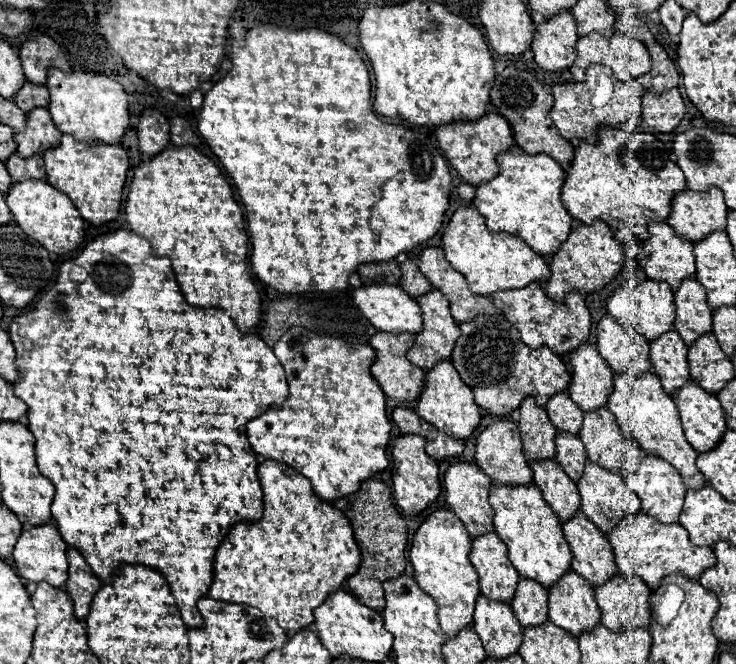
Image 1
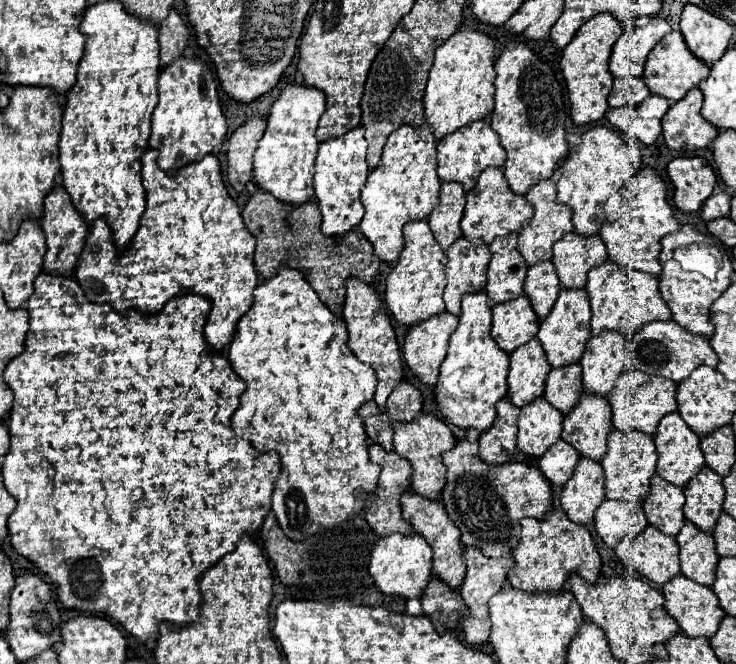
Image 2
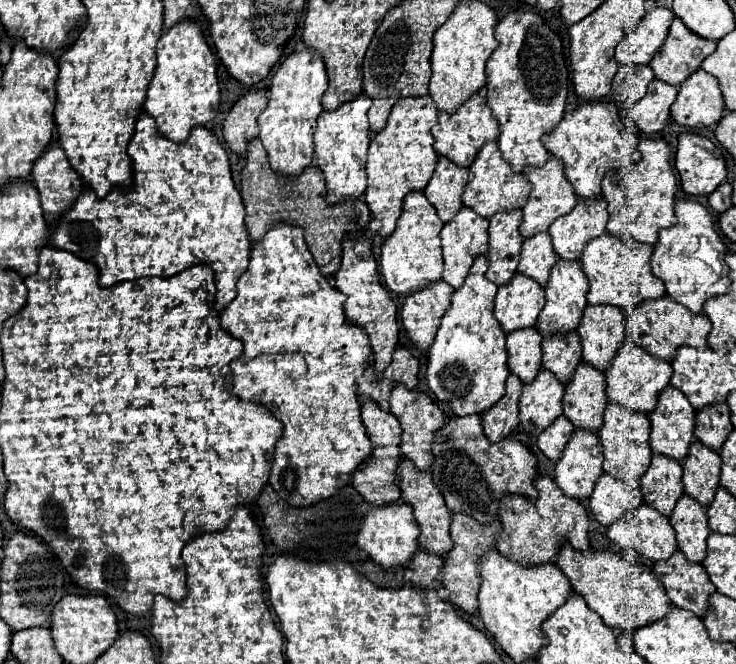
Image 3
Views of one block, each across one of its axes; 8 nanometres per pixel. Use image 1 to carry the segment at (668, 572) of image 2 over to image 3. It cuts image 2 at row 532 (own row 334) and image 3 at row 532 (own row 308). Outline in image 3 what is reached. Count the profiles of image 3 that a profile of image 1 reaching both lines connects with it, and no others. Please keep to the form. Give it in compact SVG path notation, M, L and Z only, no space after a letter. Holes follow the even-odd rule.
M642 504L630 512L626 512L626 516L622 516L622 520L614 522L610 528L608 528L608 538L614 540L620 548L624 550L634 550L638 552L640 556L652 560L652 562L662 562L662 560L668 560L676 550L676 532L670 524L670 520L662 514L658 514L656 508L650 508L648 504Z

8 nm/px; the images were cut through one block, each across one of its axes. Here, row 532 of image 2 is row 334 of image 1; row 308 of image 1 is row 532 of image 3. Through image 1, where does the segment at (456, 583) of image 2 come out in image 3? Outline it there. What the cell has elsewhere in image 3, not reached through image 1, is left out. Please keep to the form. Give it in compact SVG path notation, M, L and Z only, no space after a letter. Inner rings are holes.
M404 458L400 462L398 470L396 470L396 484L398 484L400 492L402 492L402 500L412 506L414 518L420 524L420 530L422 530L420 538L418 538L420 546L426 552L432 552L432 554L438 554L438 556L444 558L450 552L450 548L452 548L452 538L450 538L450 532L448 532L450 530L450 522L452 522L452 514L446 508L440 490L434 486L430 472L416 470L414 464L410 464L410 460Z

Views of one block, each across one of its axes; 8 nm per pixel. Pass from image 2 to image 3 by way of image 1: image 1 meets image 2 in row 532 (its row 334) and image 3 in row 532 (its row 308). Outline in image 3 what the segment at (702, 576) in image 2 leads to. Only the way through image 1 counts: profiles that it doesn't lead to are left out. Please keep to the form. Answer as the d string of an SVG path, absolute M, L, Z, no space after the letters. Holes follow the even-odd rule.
M684 494L670 516L670 524L676 530L678 548L686 560L692 564L702 562L706 558L706 540L710 536L706 508Z

